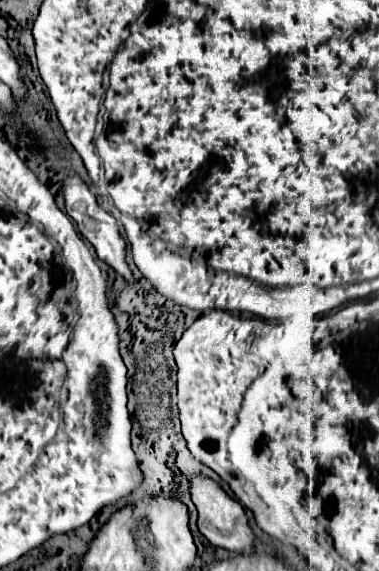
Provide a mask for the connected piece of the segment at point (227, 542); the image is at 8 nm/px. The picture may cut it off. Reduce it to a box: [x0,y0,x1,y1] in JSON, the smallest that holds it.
[191,477,255,553]

